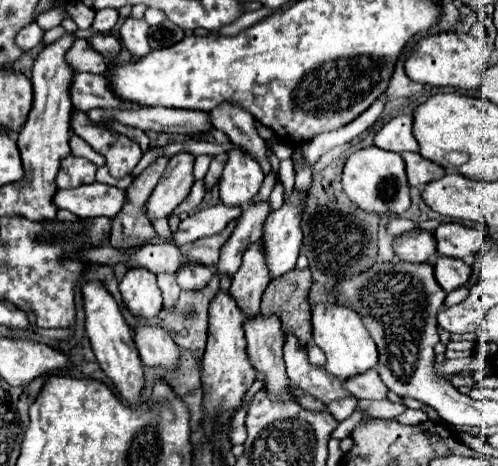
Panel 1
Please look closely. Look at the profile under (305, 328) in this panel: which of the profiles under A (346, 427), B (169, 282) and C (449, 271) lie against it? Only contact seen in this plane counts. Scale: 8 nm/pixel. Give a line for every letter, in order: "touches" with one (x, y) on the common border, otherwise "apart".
A: apart
B: apart
C: apart

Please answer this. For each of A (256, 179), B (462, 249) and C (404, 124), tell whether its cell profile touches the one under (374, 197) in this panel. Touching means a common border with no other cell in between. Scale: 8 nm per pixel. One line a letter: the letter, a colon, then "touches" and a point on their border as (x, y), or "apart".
A: apart
B: apart
C: touches (384, 149)

